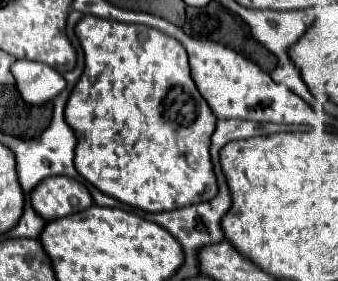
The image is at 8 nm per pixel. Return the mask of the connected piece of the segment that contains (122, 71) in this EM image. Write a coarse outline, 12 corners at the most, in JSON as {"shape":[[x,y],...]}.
{"shape":[[83,17],[75,169],[149,213],[213,199],[185,47]]}

